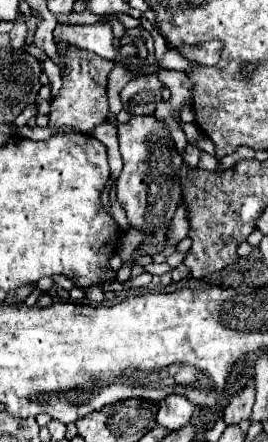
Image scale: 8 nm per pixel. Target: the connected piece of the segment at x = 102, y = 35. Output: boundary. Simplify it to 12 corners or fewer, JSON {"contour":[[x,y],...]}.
{"contour":[[107,23],[57,25],[59,41],[75,43],[109,61],[137,55],[137,47],[113,49]]}

